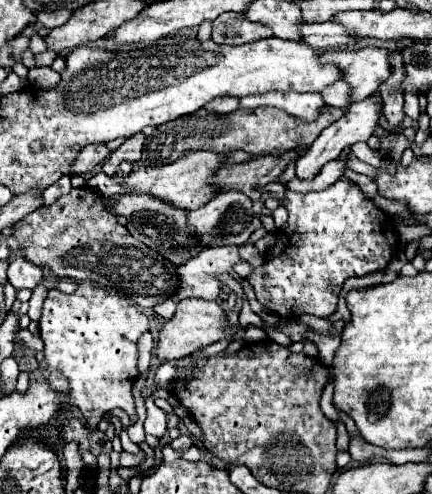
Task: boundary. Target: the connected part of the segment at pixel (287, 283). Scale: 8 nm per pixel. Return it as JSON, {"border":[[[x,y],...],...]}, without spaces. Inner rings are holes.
{"border":[[[339,179],[331,187],[307,195],[287,191],[281,205],[287,207],[289,211],[289,223],[283,231],[279,231],[279,239],[271,249],[271,253],[267,255],[265,265],[251,273],[249,283],[255,289],[259,303],[267,311],[283,319],[295,319],[305,313],[317,317],[329,317],[335,311],[343,283],[349,277],[363,277],[373,271],[383,271],[393,259],[395,249],[399,245],[389,215],[383,213],[379,207],[375,207],[369,199],[365,199],[361,189],[353,185],[349,179]]]}

